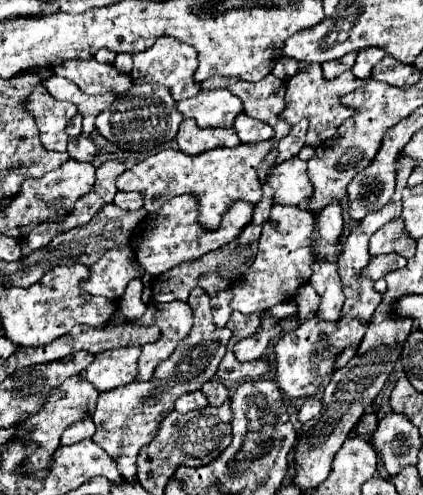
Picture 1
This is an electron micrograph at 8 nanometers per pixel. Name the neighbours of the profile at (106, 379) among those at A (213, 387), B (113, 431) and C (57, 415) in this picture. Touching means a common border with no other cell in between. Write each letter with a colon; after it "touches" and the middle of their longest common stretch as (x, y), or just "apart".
A: apart
B: touches (117, 387)
C: touches (90, 383)

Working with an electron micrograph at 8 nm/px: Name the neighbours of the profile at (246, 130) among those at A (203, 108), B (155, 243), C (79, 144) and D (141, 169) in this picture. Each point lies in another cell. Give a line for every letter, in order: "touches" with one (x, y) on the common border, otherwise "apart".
A: touches (234, 117)
B: apart
C: apart
D: touches (257, 141)

